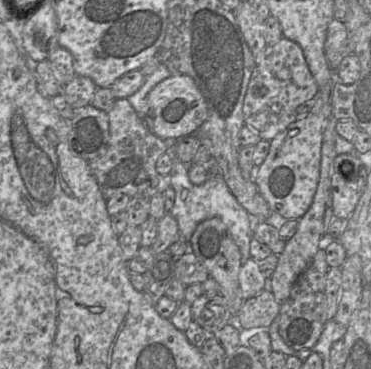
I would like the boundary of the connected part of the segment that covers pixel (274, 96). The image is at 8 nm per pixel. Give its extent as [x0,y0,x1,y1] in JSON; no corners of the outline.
[243,37,319,141]

